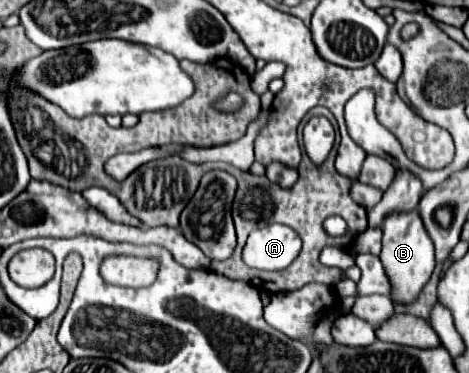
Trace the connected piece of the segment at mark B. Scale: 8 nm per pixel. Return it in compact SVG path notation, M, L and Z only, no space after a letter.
M418 211L410 213L392 213L382 223L382 251L380 261L386 271L386 277L390 281L390 299L398 305L410 305L418 299L422 287L428 283L432 271L434 271L434 245L428 237L424 223L420 221Z

